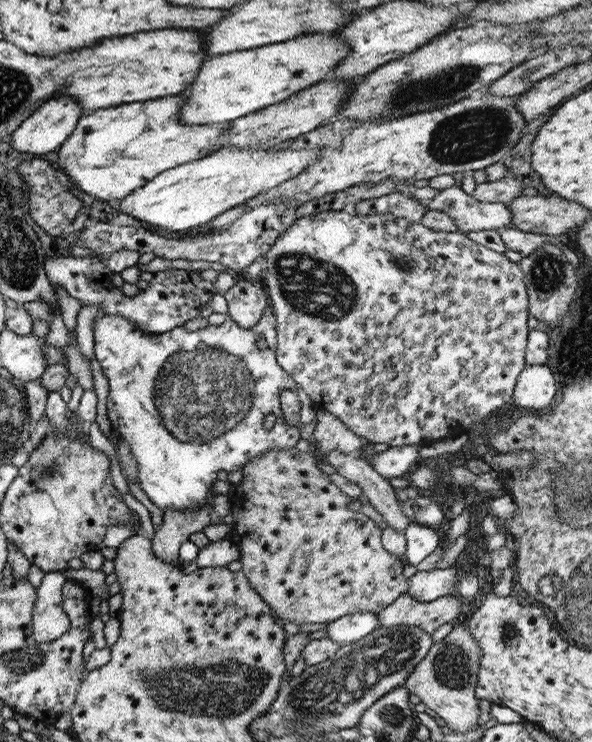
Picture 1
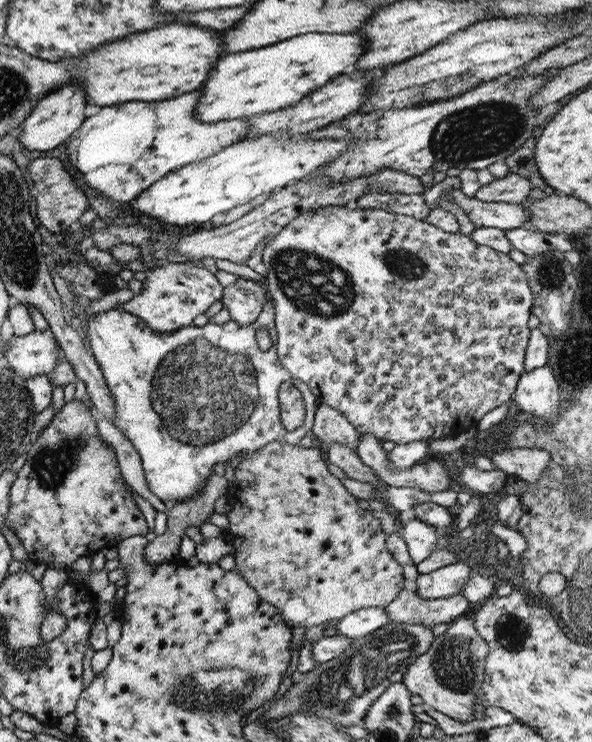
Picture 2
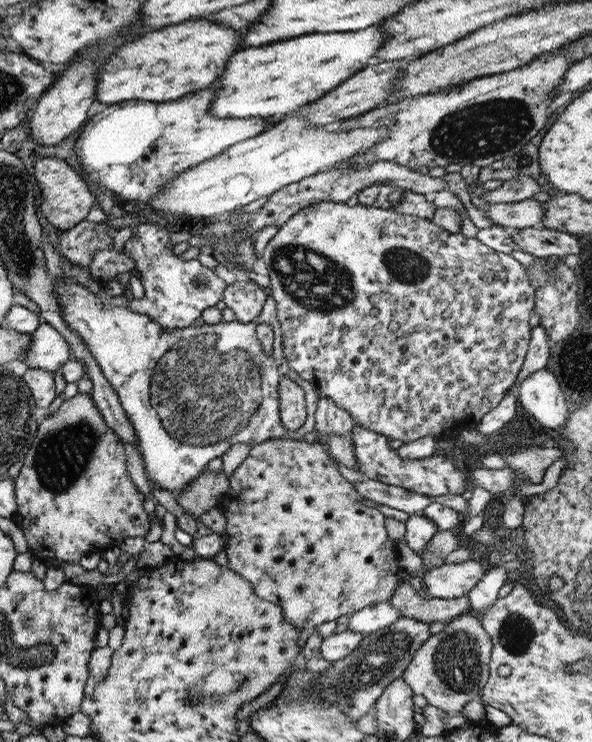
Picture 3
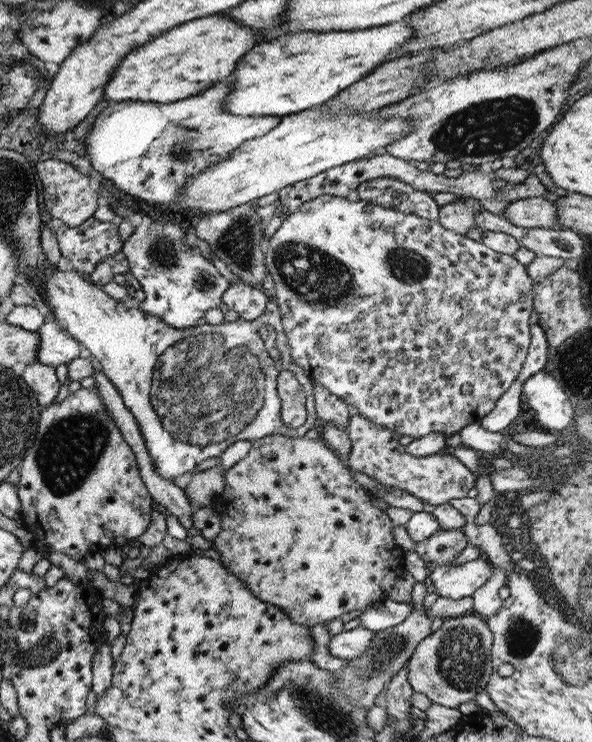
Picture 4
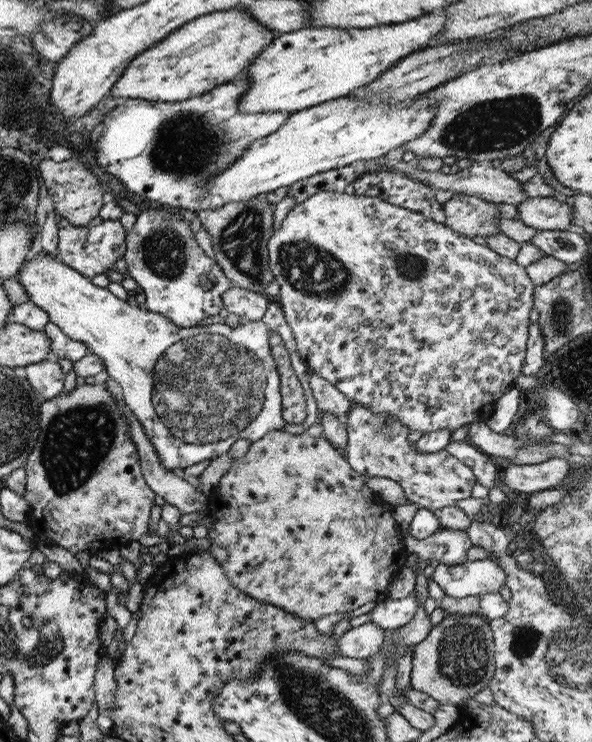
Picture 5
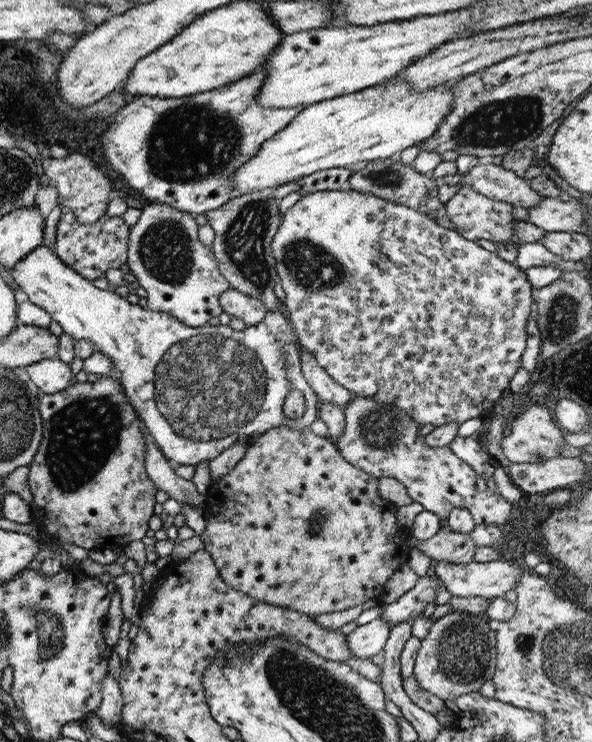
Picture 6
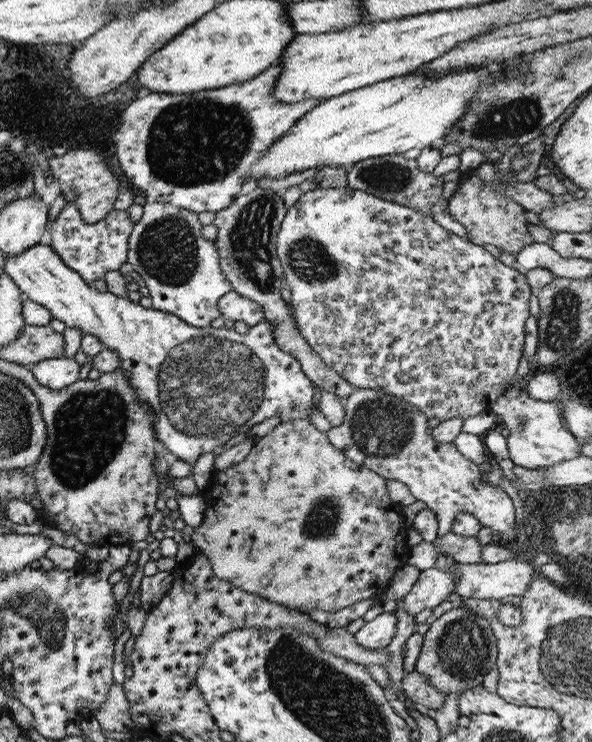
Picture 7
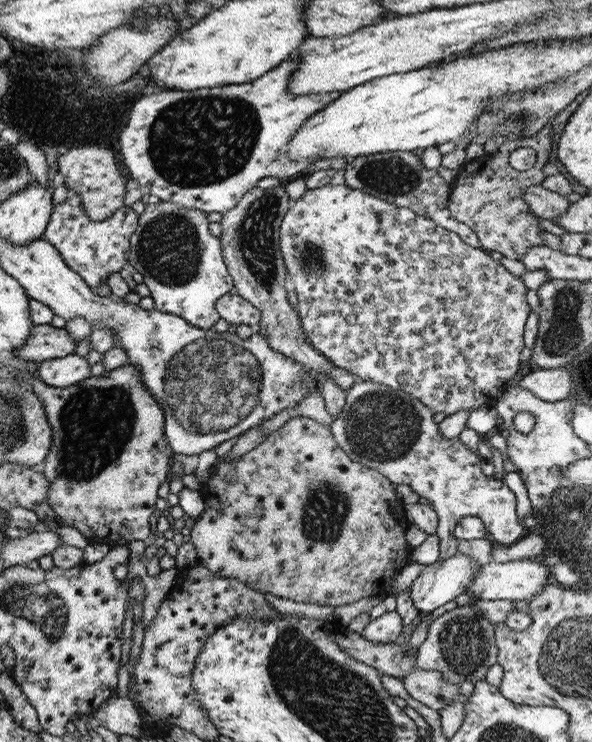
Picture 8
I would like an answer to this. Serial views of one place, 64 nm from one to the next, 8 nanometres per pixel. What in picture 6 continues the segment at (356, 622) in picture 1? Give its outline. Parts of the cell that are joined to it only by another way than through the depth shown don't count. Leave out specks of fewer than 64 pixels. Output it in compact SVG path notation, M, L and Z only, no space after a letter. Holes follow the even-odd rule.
M430 570L425 576L421 576L415 586L398 600L389 604L381 604L382 610L377 618L383 618L389 628L405 622L409 618L414 620L427 604L434 603L435 592L441 590L443 587L439 584L433 571Z

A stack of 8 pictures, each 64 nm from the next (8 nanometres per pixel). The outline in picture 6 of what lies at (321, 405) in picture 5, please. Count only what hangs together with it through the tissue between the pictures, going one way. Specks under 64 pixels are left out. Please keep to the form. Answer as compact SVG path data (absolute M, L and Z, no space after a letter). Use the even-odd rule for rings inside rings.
M296 336L295 344L297 351L299 351L300 369L303 378L306 378L307 384L309 384L316 394L319 405L329 403L343 409L351 399L352 395L350 392L340 384L337 384L330 377L330 374L327 374L318 365L318 362L313 359L313 356L309 356L309 352L305 352L299 346Z

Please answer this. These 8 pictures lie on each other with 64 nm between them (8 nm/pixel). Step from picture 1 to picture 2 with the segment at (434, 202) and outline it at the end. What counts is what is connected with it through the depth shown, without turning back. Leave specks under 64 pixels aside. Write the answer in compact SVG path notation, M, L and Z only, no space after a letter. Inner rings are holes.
M460 189L445 192L449 195L454 204L460 207L466 214L469 221L473 223L474 228L500 228L501 230L511 230L519 228L526 224L527 212L521 206L521 203L485 203L469 198Z

